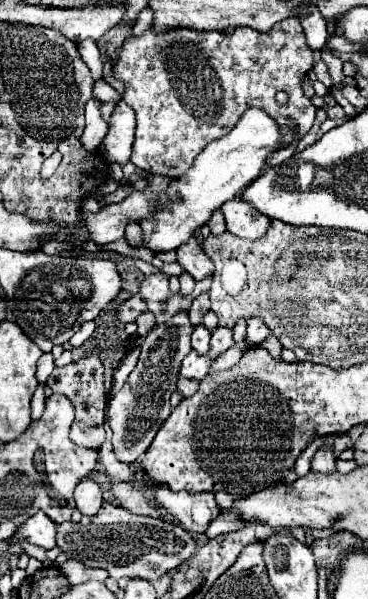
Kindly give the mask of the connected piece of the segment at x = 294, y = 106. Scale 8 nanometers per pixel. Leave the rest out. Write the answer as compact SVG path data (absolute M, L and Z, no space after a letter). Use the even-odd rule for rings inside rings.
M291 17L277 23L271 31L259 33L251 27L237 27L233 33L223 31L167 31L167 35L155 35L155 31L145 31L141 37L129 37L123 45L123 55L115 65L115 77L127 83L123 99L137 113L137 129L131 163L151 175L163 175L177 179L191 167L195 157L207 147L207 143L221 139L235 127L247 107L263 109L279 127L287 131L281 137L281 147L293 143L293 135L287 129L287 119L291 117L297 125L297 139L311 129L315 121L317 107L305 97L301 81L313 69L313 51L305 41L303 27L299 19ZM277 91L287 91L289 99L285 105L275 101Z

